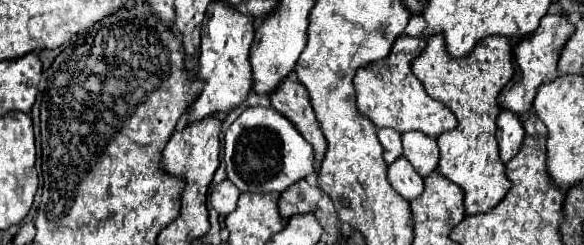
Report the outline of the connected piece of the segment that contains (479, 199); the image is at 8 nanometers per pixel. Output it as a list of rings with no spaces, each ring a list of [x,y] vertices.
[[[436,35],[428,39],[426,51],[414,59],[412,71],[422,81],[426,93],[448,105],[458,119],[456,129],[442,133],[436,139],[440,149],[440,163],[436,171],[462,187],[466,215],[490,211],[510,189],[510,179],[506,177],[506,167],[498,157],[496,143],[496,117],[500,113],[498,93],[514,75],[510,41],[506,37],[492,35],[482,39],[468,57],[452,59],[446,53],[444,39]]]

